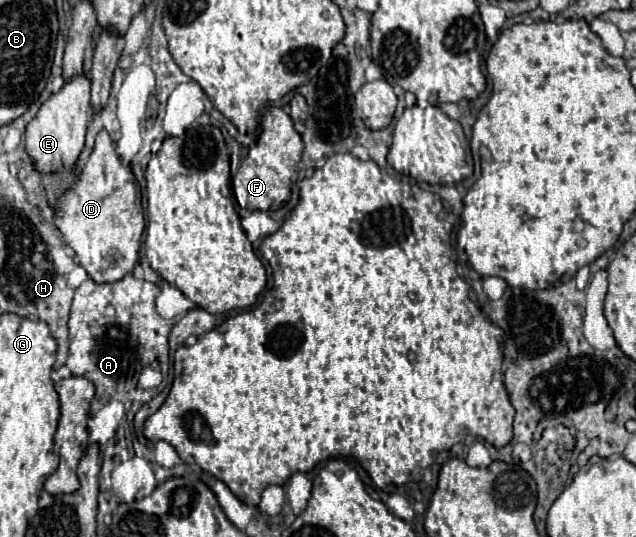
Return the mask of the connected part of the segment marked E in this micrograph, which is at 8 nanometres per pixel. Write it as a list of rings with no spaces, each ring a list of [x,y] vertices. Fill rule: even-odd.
[[[73,77],[63,89],[51,95],[39,109],[37,117],[27,125],[27,141],[25,149],[39,173],[57,173],[59,169],[71,171],[83,151],[85,145],[85,131],[91,115],[89,105],[89,79],[87,77]]]

